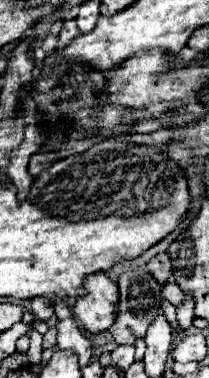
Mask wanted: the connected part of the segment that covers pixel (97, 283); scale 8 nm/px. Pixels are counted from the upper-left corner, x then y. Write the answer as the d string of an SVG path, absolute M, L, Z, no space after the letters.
M102 272L90 274L84 278L86 294L78 298L74 306L74 316L80 320L86 332L100 334L108 330L116 316L118 304L118 286L108 280Z

